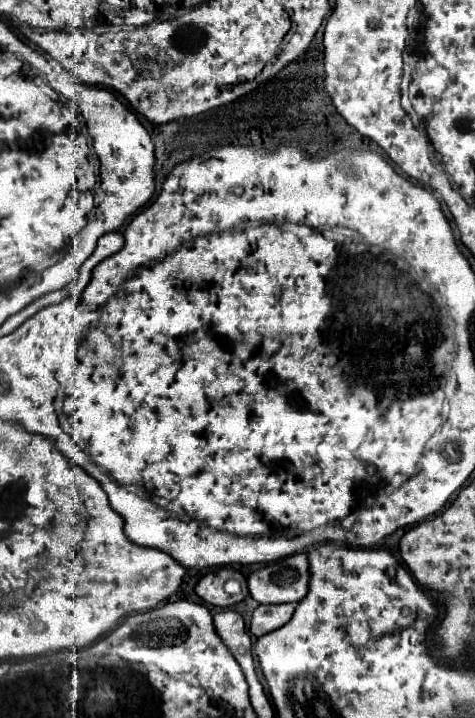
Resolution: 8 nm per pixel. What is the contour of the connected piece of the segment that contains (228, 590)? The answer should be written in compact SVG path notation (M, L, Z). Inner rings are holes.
M221 567L201 577L199 583L195 585L195 593L209 605L231 607L243 601L249 591L247 581L239 571L231 567Z

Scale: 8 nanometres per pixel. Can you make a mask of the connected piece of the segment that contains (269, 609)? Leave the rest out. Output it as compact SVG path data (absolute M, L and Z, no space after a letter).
M287 603L287 605L259 605L253 613L253 619L251 619L251 633L255 637L261 637L269 631L275 631L279 627L283 627L291 615L295 613L295 607L297 603Z

